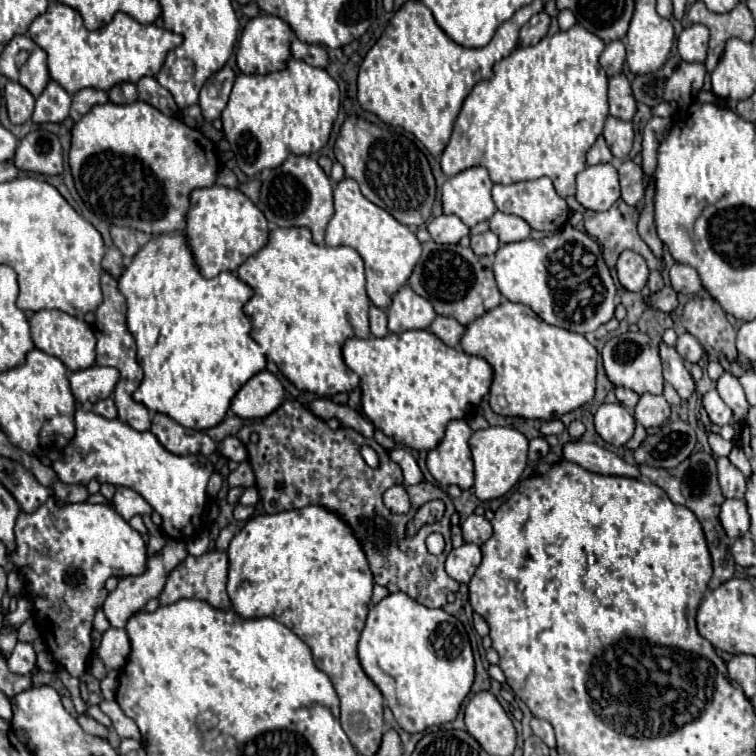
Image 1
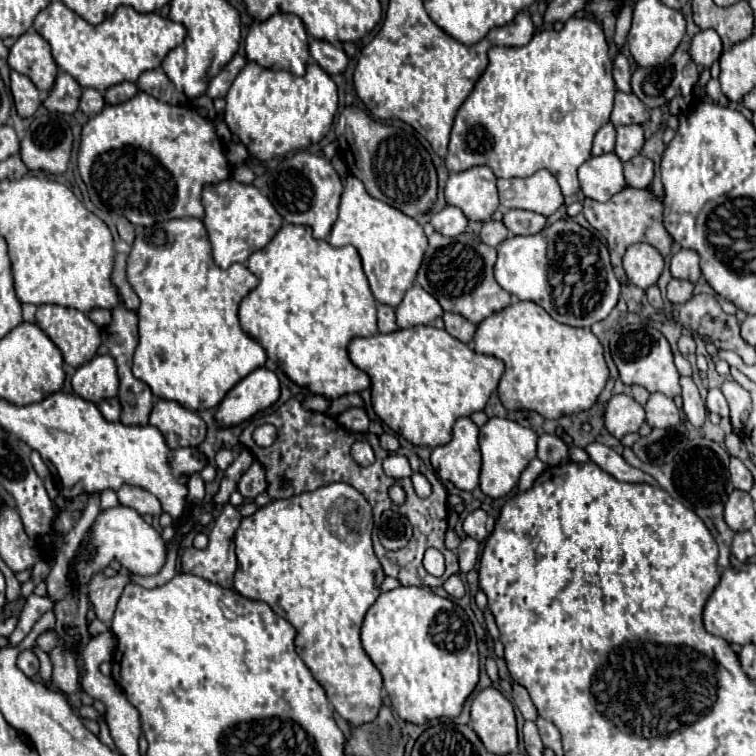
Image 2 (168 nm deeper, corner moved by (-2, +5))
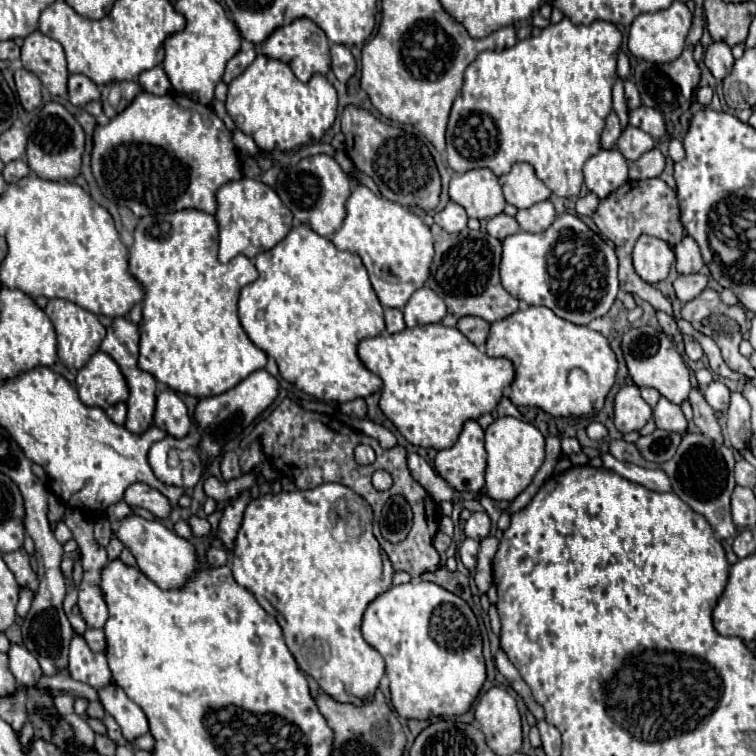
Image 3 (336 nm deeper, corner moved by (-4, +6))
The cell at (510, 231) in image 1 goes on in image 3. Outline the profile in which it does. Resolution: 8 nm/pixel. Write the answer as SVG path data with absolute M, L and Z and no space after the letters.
M538 202L526 210L518 210L518 214L514 216L518 226L524 232L544 232L556 218L554 206L552 202Z

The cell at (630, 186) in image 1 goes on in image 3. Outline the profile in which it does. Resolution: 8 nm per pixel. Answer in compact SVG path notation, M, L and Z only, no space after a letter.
M652 148L644 156L640 156L636 162L630 164L630 180L646 180L646 178L658 178L664 170L666 158L658 148Z

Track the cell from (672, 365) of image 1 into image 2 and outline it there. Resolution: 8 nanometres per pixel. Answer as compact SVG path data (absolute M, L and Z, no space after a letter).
M682 377L680 385L682 385L682 399L684 399L684 413L686 413L688 421L700 429L706 421L706 407L698 393L698 387L688 377Z

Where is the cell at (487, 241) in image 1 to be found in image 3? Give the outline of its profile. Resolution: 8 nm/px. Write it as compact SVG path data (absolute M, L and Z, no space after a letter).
M498 214L494 218L488 220L488 226L486 226L488 234L490 236L496 236L498 240L504 240L506 236L510 234L516 234L520 230L518 222L512 218L512 216L506 216L506 214Z

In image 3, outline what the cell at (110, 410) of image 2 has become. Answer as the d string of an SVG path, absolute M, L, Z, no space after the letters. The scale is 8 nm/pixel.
M124 402L114 404L114 406L110 406L110 408L106 410L106 414L108 414L108 418L110 418L112 422L124 424L124 420L126 420L126 404L124 404Z

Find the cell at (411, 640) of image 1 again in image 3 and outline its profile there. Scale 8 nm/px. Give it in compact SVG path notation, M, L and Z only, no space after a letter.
M412 580L392 586L368 604L362 634L386 662L390 700L402 718L426 720L432 714L460 716L468 712L486 680L476 616L458 594L438 584Z

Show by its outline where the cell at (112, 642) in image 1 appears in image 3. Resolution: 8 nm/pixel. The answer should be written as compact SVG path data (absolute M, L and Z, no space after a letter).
M108 684L108 688L98 688L98 700L102 702L104 710L118 722L128 744L148 732L146 714L116 684Z

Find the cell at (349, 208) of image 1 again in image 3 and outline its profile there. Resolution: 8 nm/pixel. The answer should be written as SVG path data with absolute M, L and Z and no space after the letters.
M358 184L352 190L346 202L346 218L332 242L338 250L360 256L370 274L372 288L380 304L386 308L404 308L412 292L422 288L428 280L434 256L430 228L420 216L396 202L378 198L364 184Z

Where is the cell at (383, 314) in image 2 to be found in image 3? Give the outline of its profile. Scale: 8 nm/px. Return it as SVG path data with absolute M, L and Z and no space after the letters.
M384 308L384 320L386 320L386 330L390 334L396 334L406 328L404 318L402 318L402 310L398 310L398 308Z

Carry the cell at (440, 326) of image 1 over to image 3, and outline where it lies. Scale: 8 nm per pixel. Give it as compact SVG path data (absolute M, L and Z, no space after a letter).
M464 316L458 320L456 328L472 342L476 344L478 348L484 348L484 342L488 338L488 330L490 330L490 324L482 318L476 318L476 316Z

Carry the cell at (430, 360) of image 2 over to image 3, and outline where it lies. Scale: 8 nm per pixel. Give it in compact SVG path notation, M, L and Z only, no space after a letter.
M426 324L404 328L398 334L380 334L358 344L362 364L382 378L380 410L414 446L450 448L466 420L492 412L502 390L514 378L514 366L506 358L490 358L480 352L458 328Z

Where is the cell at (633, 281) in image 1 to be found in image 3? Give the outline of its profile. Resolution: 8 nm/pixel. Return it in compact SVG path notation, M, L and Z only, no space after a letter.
M640 236L634 250L634 272L648 284L656 284L660 280L666 280L670 266L674 262L672 248L654 236Z

